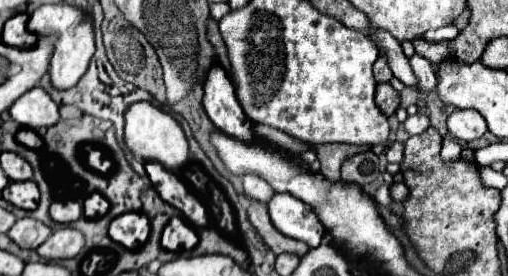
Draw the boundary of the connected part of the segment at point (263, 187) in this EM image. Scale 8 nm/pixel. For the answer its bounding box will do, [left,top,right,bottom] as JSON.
[243,175,275,203]

